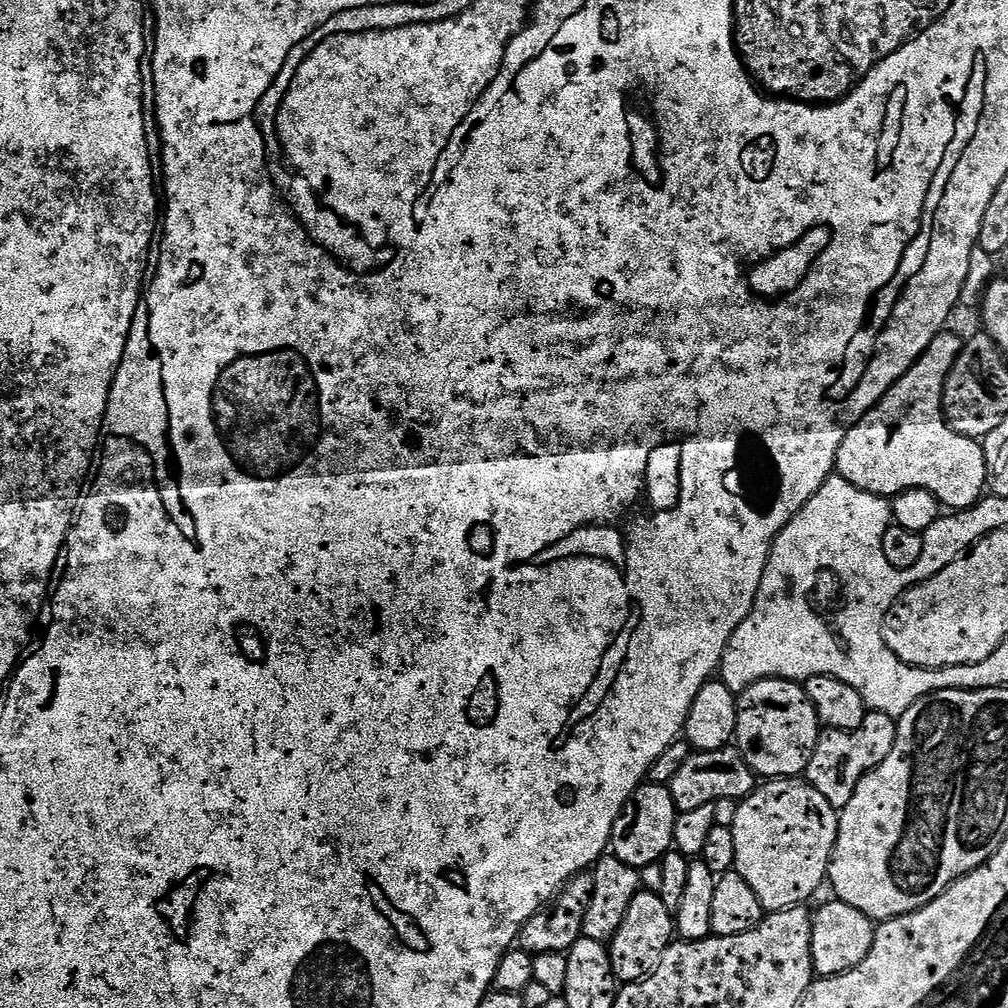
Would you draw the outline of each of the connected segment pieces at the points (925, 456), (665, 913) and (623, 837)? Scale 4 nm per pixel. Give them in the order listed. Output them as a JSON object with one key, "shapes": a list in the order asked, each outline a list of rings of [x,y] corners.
{"shapes":[[[[941,330],[934,342],[912,363],[907,374],[872,407],[861,420],[842,438],[842,446],[836,451],[835,471],[846,482],[858,486],[875,496],[891,498],[906,490],[930,490],[941,505],[948,510],[959,510],[974,506],[986,492],[988,471],[981,441],[963,436],[948,425],[944,419],[944,387],[954,362],[958,362],[960,351],[964,349],[965,337],[956,332]]],[[[642,890],[630,902],[630,910],[626,910],[626,918],[622,918],[622,926],[614,934],[607,945],[610,954],[610,966],[614,970],[617,981],[621,985],[637,984],[652,974],[658,966],[662,954],[674,943],[676,921],[674,913],[662,902],[659,891]]],[[[643,783],[634,790],[634,794],[624,804],[622,814],[618,814],[618,818],[612,827],[612,842],[610,845],[611,855],[616,856],[622,862],[626,862],[626,866],[647,870],[648,867],[659,865],[667,852],[673,851],[674,845],[674,826],[677,818],[676,803],[672,797],[671,787],[667,784],[650,784]]]]}

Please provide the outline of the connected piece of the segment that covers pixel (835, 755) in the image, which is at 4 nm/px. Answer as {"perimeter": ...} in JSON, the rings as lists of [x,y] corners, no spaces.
{"perimeter":[[[869,711],[858,730],[821,731],[820,740],[806,769],[806,783],[814,790],[818,790],[818,794],[822,794],[822,798],[826,798],[826,802],[830,802],[832,808],[843,810],[850,802],[850,798],[854,798],[858,782],[862,782],[864,775],[874,771],[890,754],[896,741],[896,725],[897,721],[893,717]]]}

